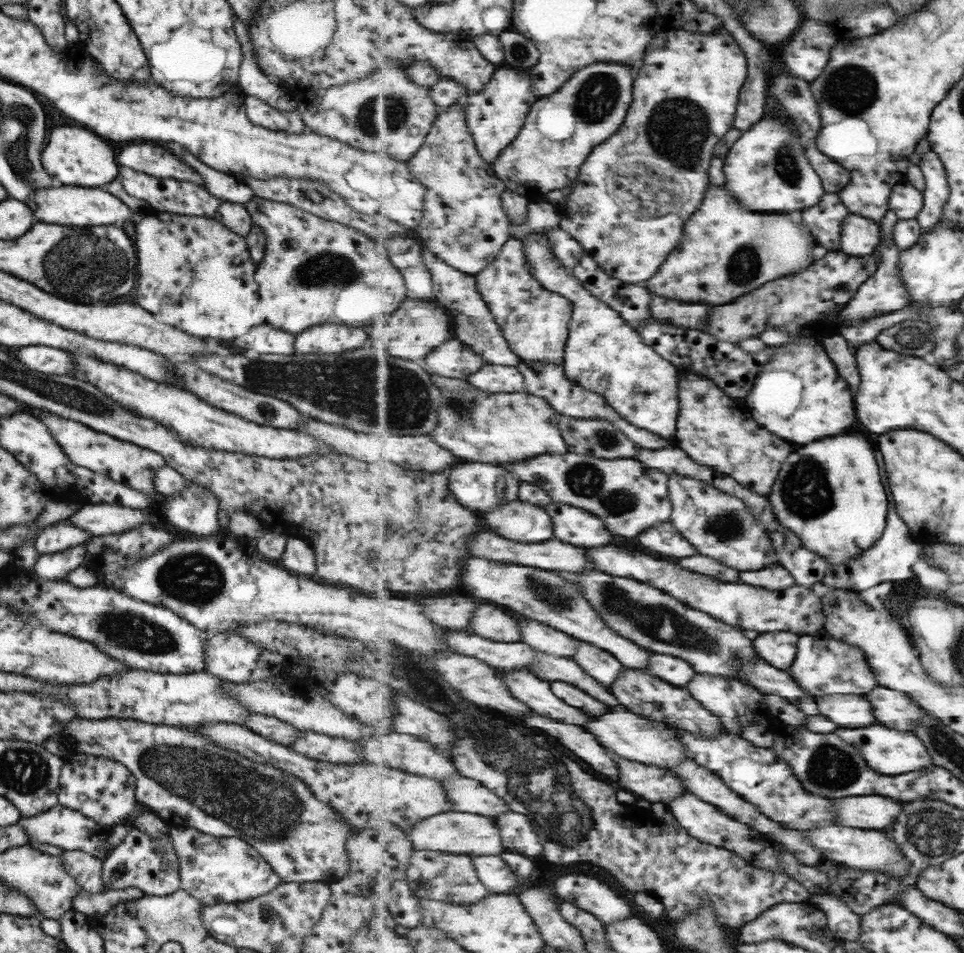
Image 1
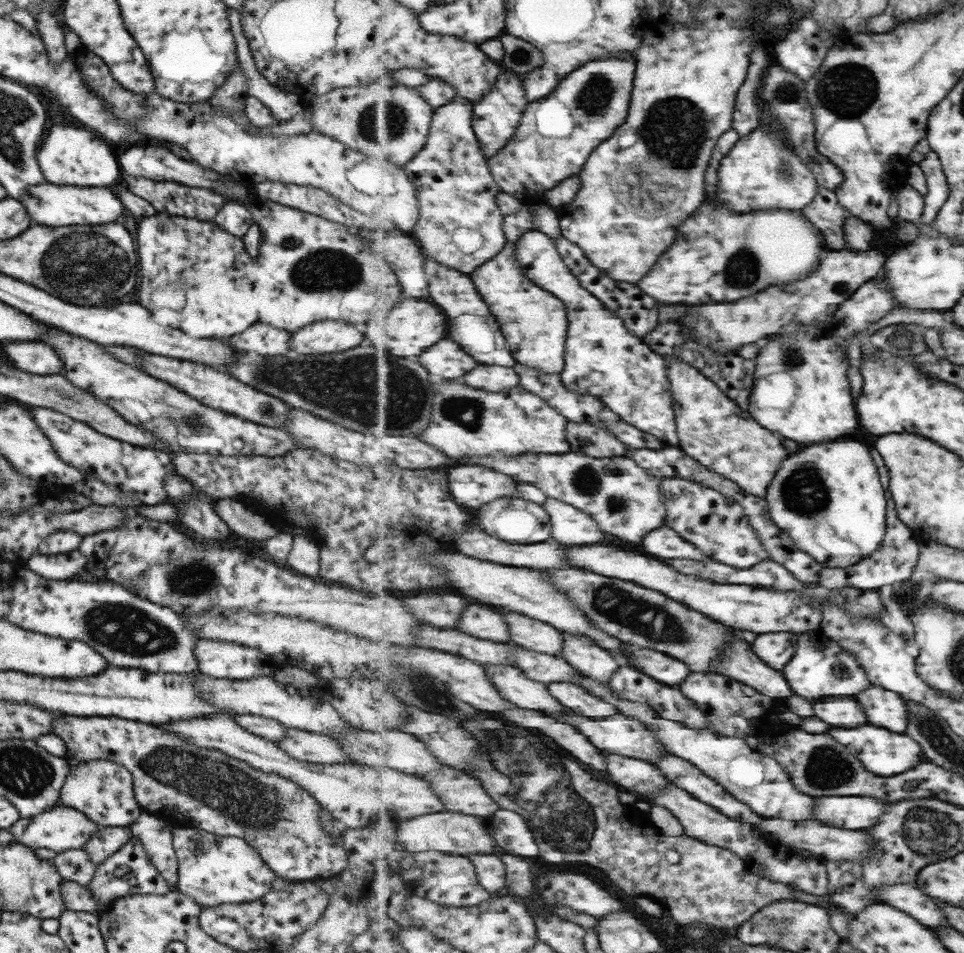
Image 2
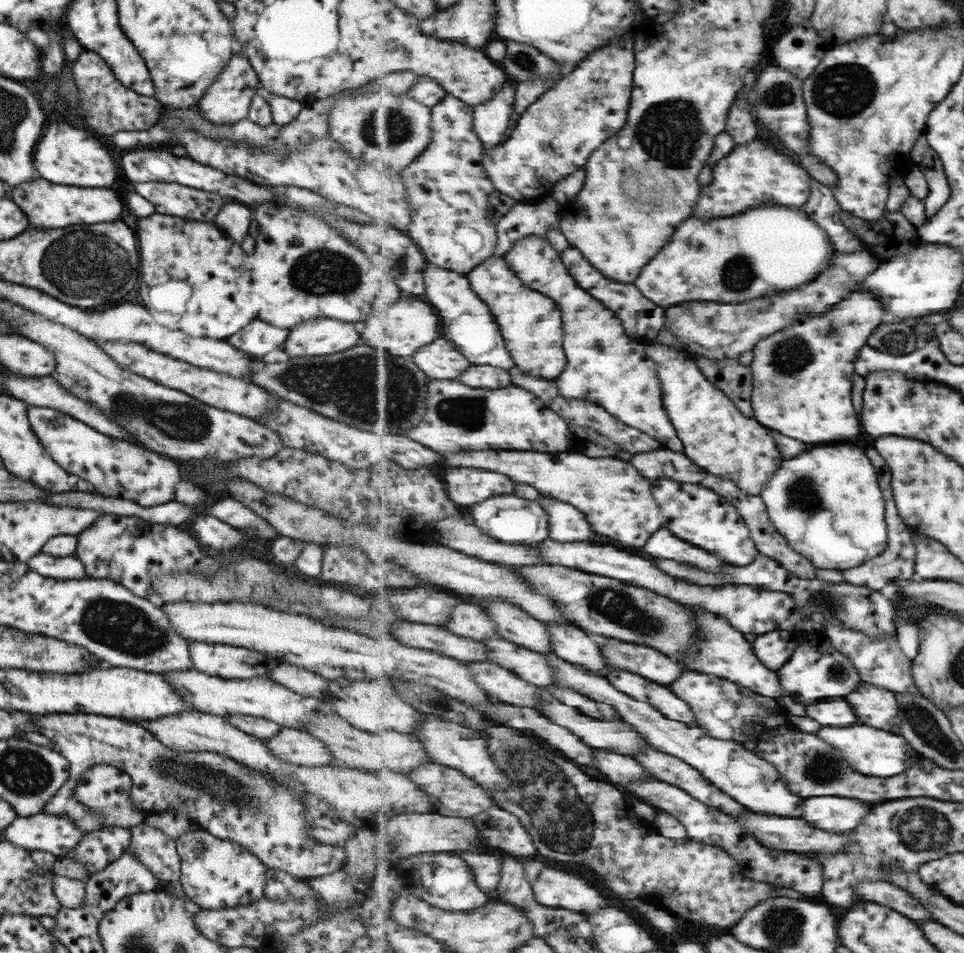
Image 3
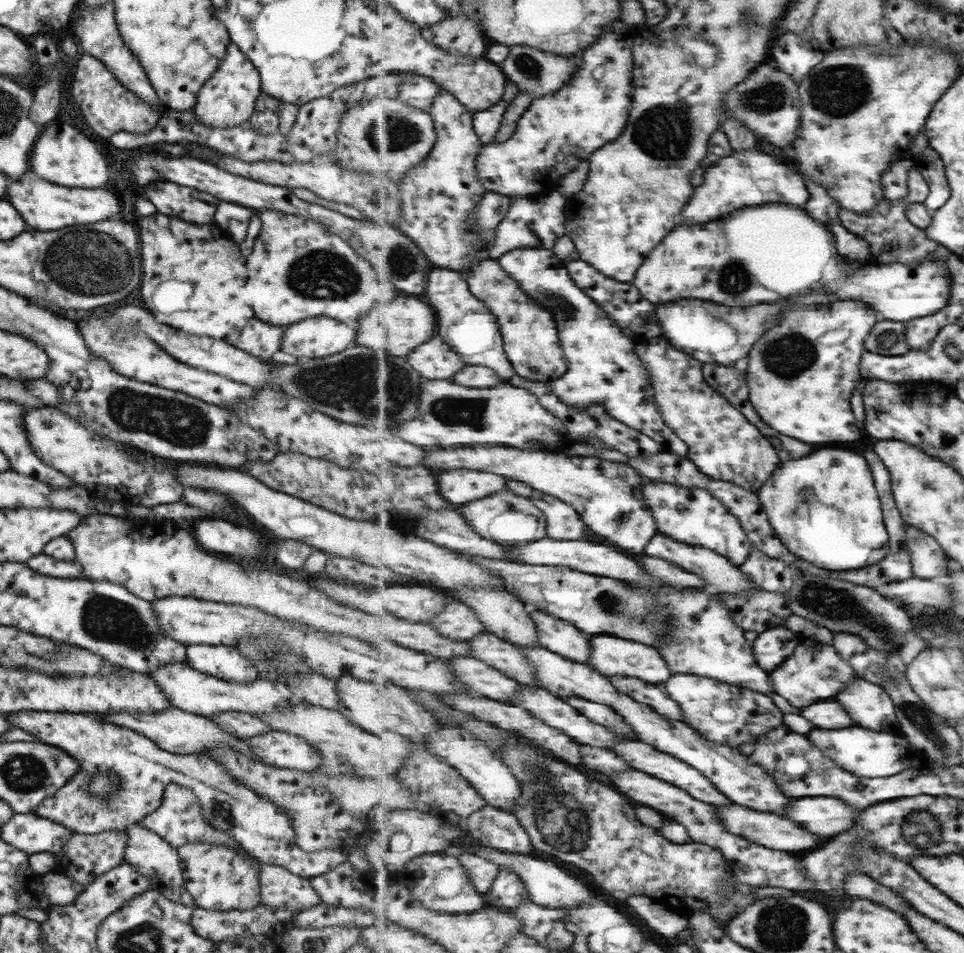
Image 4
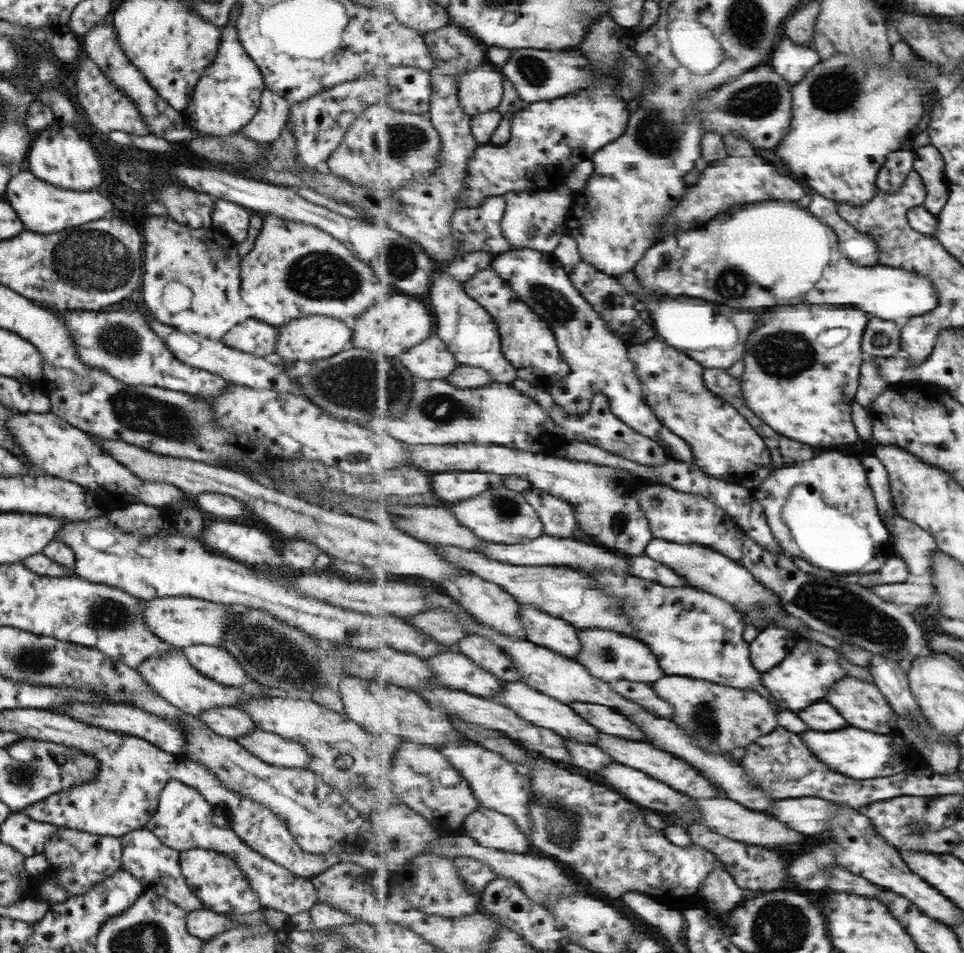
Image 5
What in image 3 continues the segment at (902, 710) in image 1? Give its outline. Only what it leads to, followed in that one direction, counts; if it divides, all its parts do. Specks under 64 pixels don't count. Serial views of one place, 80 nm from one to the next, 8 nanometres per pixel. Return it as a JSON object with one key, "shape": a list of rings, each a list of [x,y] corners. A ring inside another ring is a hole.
{"shape":[[[863,682],[861,688],[857,688],[857,692],[847,696],[845,700],[853,704],[863,724],[885,728],[887,732],[901,732],[903,721],[900,717],[900,703],[895,696],[896,693],[889,689]]]}

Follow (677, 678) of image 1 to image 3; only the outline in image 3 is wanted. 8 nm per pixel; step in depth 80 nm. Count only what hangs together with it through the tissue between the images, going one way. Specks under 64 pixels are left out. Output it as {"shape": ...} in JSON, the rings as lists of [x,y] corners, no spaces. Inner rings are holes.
{"shape":[[[609,637],[605,638],[602,655],[613,668],[641,674],[657,684],[671,684],[688,670],[659,649]]]}

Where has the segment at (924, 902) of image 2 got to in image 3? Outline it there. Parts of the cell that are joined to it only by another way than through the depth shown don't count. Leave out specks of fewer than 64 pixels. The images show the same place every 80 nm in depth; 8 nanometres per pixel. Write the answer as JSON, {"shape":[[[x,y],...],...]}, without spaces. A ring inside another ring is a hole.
{"shape":[[[888,880],[861,881],[857,883],[857,894],[863,896],[864,901],[897,908],[897,912],[905,912],[905,916],[913,916],[913,920],[931,918],[931,913],[919,904],[917,898],[913,898],[909,891],[901,889],[901,886],[890,883]]]}

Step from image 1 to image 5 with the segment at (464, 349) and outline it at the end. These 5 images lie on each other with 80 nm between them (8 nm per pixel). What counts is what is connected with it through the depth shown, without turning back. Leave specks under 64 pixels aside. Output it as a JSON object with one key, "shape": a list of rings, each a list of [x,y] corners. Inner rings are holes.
{"shape":[[[433,334],[429,340],[425,340],[425,344],[405,352],[405,356],[401,356],[401,362],[417,378],[441,380],[461,366],[455,358],[456,356],[449,352],[449,345],[437,334]]]}

